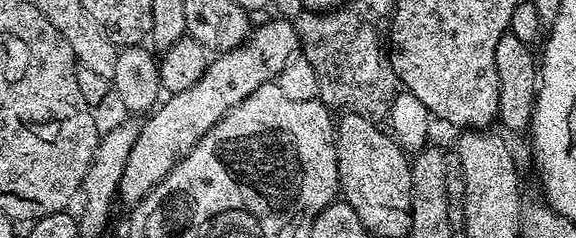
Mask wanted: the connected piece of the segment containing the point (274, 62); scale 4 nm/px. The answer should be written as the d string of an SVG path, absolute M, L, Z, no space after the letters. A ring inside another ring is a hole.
M288 18L274 19L263 27L255 26L250 38L242 46L232 51L225 51L207 62L200 81L192 89L184 89L184 93L170 95L165 101L159 102L154 110L145 116L146 124L141 124L138 130L136 145L132 147L132 153L128 155L128 165L124 167L124 173L118 186L118 199L127 203L127 208L133 209L148 192L160 186L164 177L177 163L184 158L189 151L209 133L221 119L228 114L236 105L240 105L260 85L272 83L277 80L279 73L290 64L290 60L299 54L298 30Z

